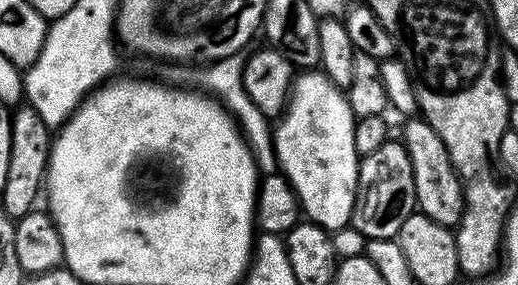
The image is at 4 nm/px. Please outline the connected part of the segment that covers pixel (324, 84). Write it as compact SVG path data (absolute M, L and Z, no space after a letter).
M306 70L295 79L290 98L273 129L278 168L294 187L303 213L310 212L309 219L333 234L347 227L354 219L354 207L358 202L358 161L354 125L356 117L350 108L347 93L338 88L321 70Z

